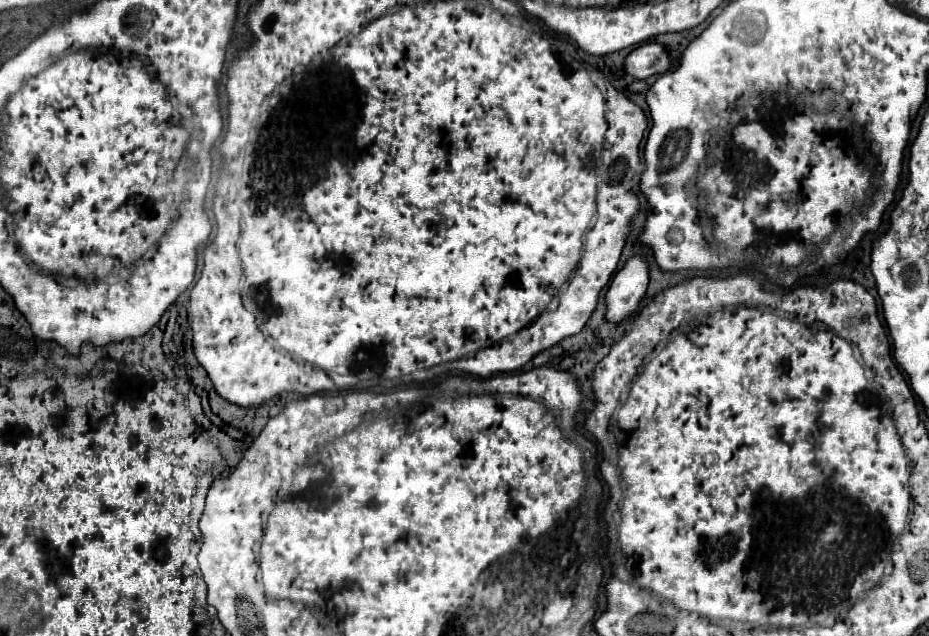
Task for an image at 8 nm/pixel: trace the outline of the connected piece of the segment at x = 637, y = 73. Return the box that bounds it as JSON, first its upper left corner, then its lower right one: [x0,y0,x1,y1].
[623,43,671,79]

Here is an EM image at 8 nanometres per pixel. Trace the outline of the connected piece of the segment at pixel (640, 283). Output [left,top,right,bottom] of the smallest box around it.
[605,257,649,323]

